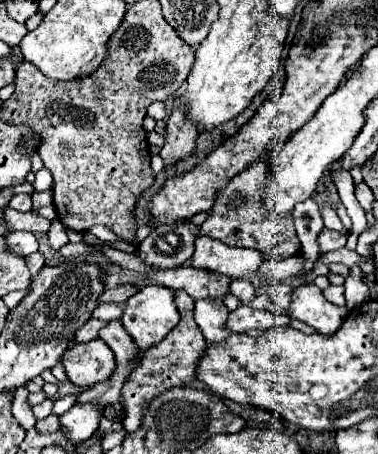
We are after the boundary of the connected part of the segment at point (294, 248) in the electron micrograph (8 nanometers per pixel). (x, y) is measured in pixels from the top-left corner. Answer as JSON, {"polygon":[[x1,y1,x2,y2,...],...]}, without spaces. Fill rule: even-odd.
{"polygon":[[266,149,248,169,232,177,226,187,216,193,214,205,208,213,208,219,202,223,202,235,218,239,230,247,254,247,262,253,264,261,270,259,288,259,300,253,300,241,294,229,292,215,276,215,274,211,264,211,264,199,260,199,260,187,268,183,268,159,276,155]]}

